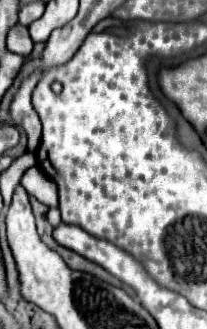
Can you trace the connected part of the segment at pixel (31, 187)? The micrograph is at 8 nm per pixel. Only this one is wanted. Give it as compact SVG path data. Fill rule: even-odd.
M38 165L32 166L23 174L20 184L40 203L48 207L58 207L58 187Z

